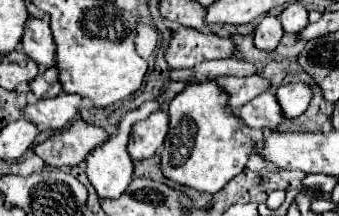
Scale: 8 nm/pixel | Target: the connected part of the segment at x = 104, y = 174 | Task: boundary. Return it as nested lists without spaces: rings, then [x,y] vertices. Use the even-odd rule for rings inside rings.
[[[150,100],[150,102],[144,102],[140,108],[134,108],[134,110],[126,112],[118,122],[118,132],[110,134],[110,138],[102,146],[96,146],[86,156],[86,160],[84,160],[86,162],[86,176],[88,176],[90,184],[96,188],[98,196],[102,196],[102,198],[118,198],[128,188],[128,184],[132,180],[132,158],[126,152],[126,144],[128,144],[128,136],[130,136],[128,132],[130,132],[132,124],[134,124],[134,118],[146,118],[148,114],[152,114],[158,108],[160,108],[160,104]]]

